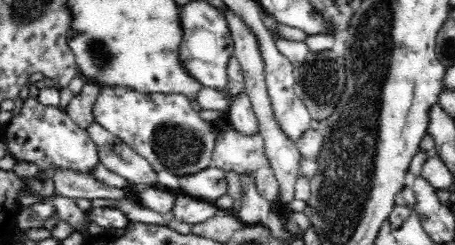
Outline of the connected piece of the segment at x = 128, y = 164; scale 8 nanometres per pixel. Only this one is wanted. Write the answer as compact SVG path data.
M96 120L86 129L98 147L100 161L104 167L128 179L134 188L158 186L157 173L142 156L128 146L128 143L124 143Z

